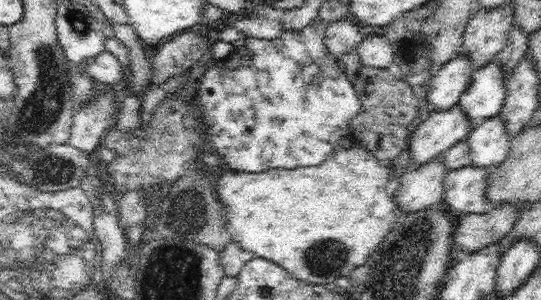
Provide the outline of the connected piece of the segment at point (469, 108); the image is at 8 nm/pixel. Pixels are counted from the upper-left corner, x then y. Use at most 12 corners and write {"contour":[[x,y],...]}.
{"contour":[[496,58],[472,70],[459,98],[471,128],[499,114],[507,93]]}

